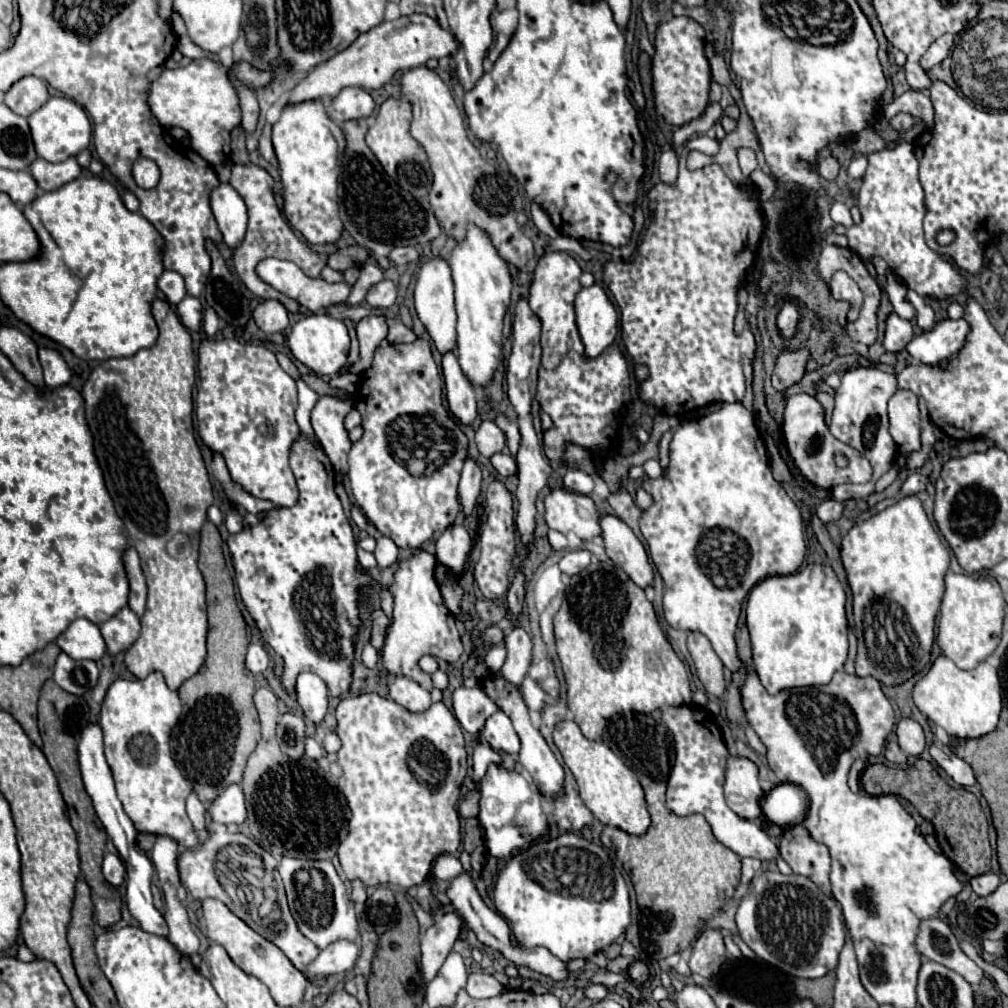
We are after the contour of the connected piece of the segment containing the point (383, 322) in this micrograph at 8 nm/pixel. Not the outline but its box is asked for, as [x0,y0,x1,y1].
[349,316,387,374]

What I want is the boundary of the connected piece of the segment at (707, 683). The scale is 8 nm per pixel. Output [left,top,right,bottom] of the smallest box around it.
[687,632,727,698]

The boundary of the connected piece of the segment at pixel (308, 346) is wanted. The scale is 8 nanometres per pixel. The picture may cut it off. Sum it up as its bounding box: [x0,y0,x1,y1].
[287,314,349,376]

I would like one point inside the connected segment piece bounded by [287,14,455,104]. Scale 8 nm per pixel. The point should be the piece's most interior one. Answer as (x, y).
(408, 42)

